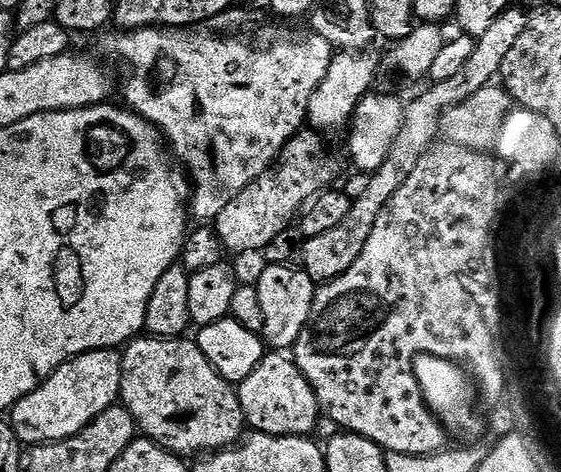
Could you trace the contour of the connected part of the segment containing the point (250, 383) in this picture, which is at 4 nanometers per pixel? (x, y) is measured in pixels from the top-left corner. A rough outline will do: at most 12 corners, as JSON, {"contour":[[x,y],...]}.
{"contour":[[282,350],[238,384],[243,417],[265,435],[307,437],[319,394]]}

